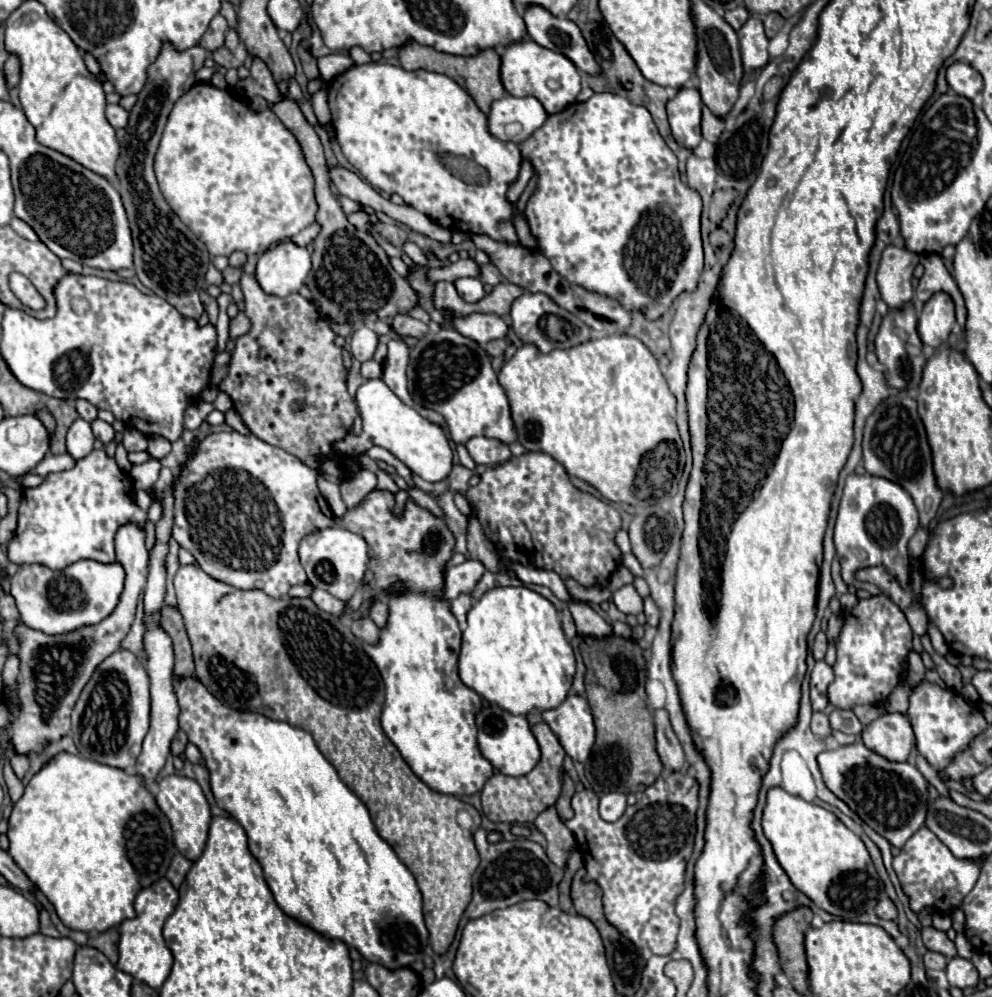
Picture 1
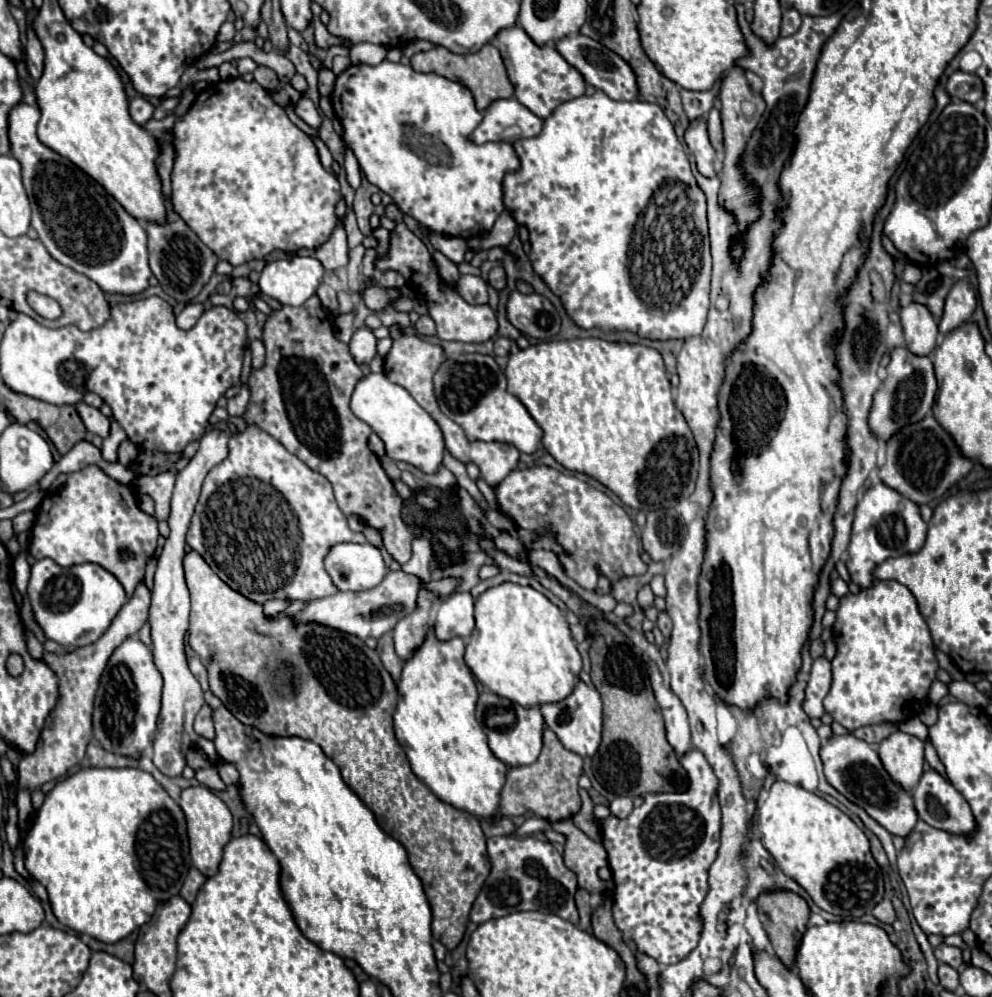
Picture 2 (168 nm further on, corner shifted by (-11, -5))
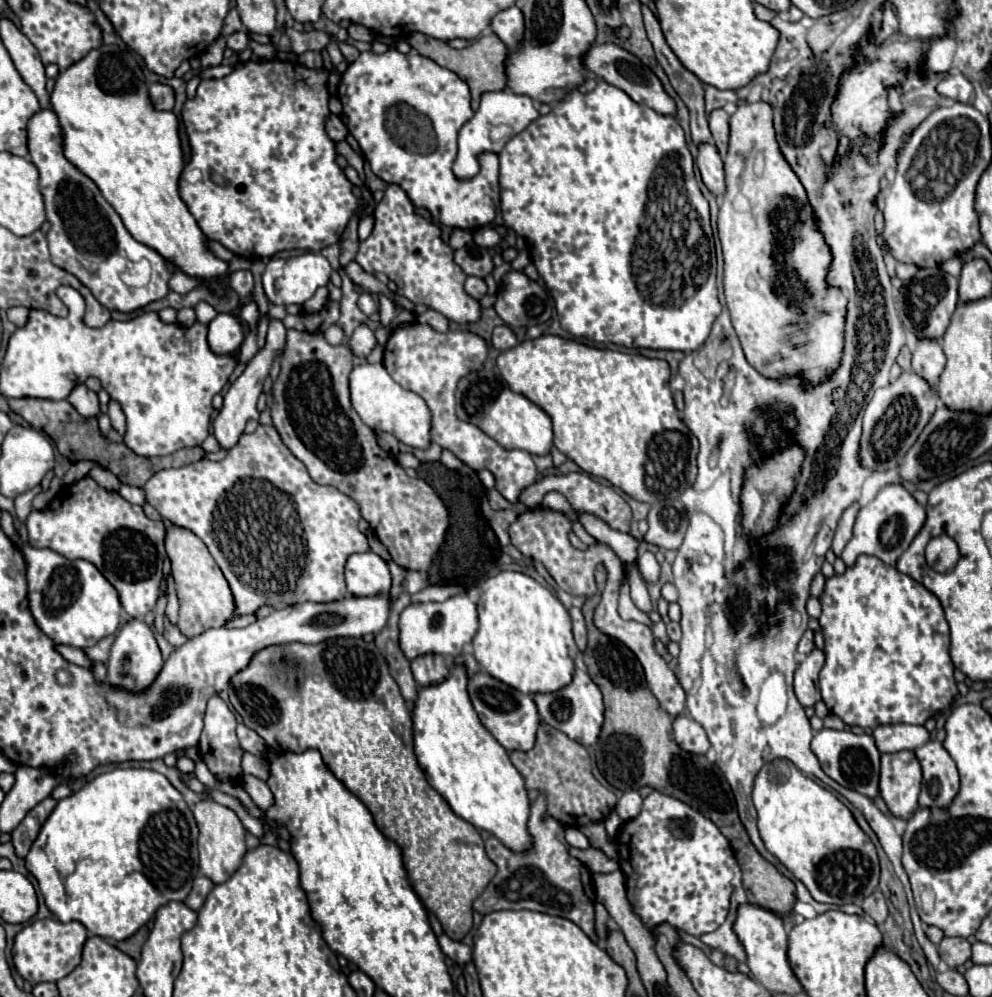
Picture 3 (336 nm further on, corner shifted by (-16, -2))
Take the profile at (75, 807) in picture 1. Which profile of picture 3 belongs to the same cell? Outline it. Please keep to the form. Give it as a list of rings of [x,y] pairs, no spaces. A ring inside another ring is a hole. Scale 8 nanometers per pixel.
[[[116,768],[112,772],[100,774],[96,776],[92,782],[86,782],[78,792],[74,792],[68,798],[58,800],[56,808],[52,810],[52,814],[48,816],[48,820],[44,822],[38,838],[34,840],[28,856],[26,856],[26,868],[30,874],[34,874],[34,878],[38,880],[40,892],[44,896],[46,906],[50,908],[50,912],[60,920],[60,922],[72,922],[78,920],[82,922],[92,934],[102,936],[102,938],[112,938],[112,940],[126,940],[130,938],[140,926],[144,926],[154,912],[172,902],[178,900],[182,902],[188,892],[192,890],[192,880],[198,876],[198,850],[196,850],[196,838],[198,838],[198,828],[194,822],[192,812],[188,810],[186,802],[182,800],[182,794],[168,782],[168,778],[160,772],[154,770],[144,770],[144,768]]]

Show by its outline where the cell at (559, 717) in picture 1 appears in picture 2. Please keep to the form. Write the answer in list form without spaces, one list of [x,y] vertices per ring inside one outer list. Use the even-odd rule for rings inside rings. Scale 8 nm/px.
[[[579,681],[569,697],[557,703],[545,703],[539,709],[545,719],[545,725],[557,735],[557,739],[563,743],[565,749],[581,757],[595,755],[601,743],[601,697],[593,685]]]

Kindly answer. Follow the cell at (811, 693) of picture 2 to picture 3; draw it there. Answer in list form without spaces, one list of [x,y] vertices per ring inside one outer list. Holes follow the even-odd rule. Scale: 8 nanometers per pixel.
[[[812,650],[794,674],[794,692],[802,706],[814,706],[822,700],[818,688],[818,674],[824,666],[824,652]]]

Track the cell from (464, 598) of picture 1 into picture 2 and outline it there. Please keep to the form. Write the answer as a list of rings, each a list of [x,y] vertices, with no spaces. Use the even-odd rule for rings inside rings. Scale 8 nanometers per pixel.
[[[457,593],[439,605],[433,621],[433,633],[439,641],[449,641],[453,637],[467,639],[473,627],[475,619],[471,593]]]

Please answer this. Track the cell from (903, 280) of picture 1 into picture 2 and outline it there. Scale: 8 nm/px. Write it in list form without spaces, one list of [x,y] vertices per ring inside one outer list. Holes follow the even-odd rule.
[[[915,303],[901,307],[899,317],[905,331],[903,347],[913,355],[929,357],[931,351],[935,349],[935,337],[937,337],[935,317],[931,317],[927,307],[915,305]]]

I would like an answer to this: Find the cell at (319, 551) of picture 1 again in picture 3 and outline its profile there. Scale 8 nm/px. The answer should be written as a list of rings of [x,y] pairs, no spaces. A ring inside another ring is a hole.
[[[372,550],[364,554],[352,554],[344,570],[348,592],[354,596],[374,596],[388,592],[392,576],[388,564]]]

